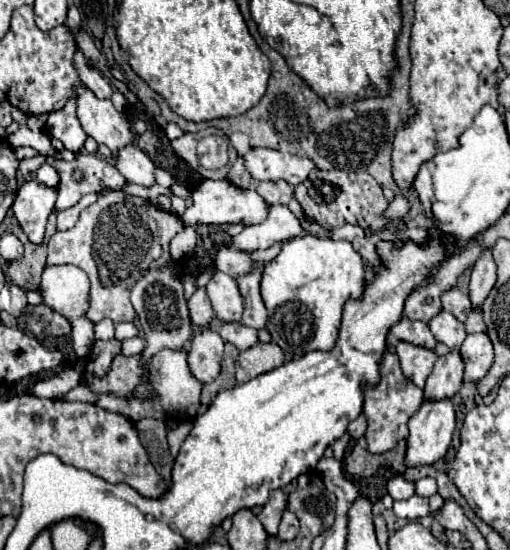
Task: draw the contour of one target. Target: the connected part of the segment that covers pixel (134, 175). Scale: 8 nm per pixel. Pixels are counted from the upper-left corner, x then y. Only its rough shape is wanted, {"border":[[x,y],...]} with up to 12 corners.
{"border":[[136,144],[114,154],[128,182],[154,184],[154,164]]}

